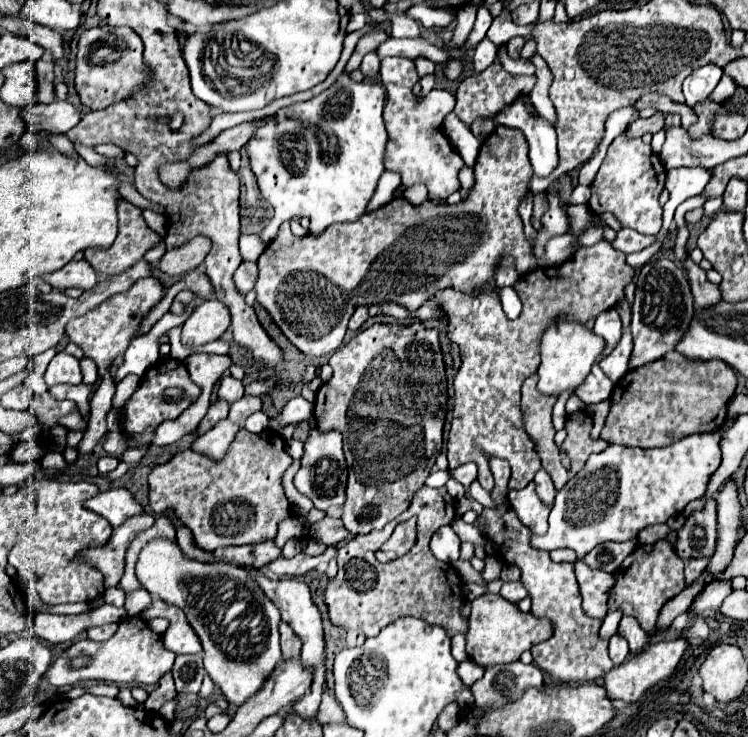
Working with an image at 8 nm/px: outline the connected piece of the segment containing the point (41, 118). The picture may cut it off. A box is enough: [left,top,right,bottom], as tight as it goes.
[22,100,80,134]

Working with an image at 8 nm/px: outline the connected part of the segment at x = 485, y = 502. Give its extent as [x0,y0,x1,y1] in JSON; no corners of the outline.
[469,479,496,508]

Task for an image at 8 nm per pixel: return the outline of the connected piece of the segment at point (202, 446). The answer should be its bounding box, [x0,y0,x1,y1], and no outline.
[192,420,240,462]

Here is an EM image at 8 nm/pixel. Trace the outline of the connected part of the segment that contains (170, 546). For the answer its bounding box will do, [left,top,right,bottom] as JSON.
[136,540,280,706]

